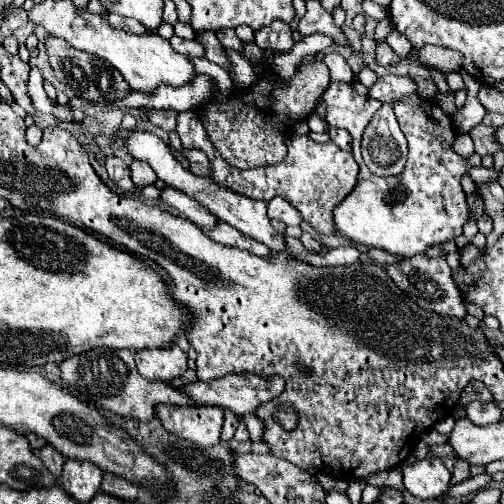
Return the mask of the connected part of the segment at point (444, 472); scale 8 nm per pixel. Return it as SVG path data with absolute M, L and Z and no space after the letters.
M439 458L404 465L404 485L418 499L440 499L450 487L450 471Z

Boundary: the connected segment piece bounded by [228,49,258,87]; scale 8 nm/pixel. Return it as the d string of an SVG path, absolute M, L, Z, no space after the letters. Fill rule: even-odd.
M228 49L228 57L230 57L230 63L232 63L232 77L234 77L238 83L250 87L250 85L254 85L254 83L258 81L258 77L254 75L252 65L250 65L248 59L244 59L242 55L238 55L238 53L232 51L232 49Z

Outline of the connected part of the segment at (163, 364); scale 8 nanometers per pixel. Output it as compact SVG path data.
M172 345L166 349L142 349L136 351L136 367L148 381L172 381L188 369L186 353Z

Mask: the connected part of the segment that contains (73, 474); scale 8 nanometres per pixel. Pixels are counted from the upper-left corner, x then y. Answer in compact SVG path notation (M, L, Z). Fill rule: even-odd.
M68 459L64 463L60 485L76 501L88 503L100 491L100 483L102 483L102 469L98 465L78 459Z

